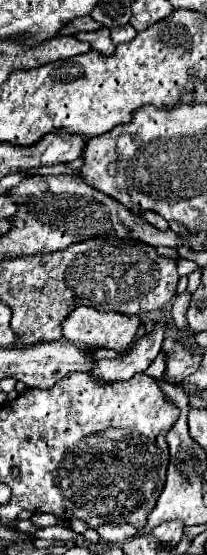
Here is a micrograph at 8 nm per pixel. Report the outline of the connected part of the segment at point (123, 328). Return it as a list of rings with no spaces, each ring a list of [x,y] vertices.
[[[80,306],[64,320],[62,334],[72,344],[84,344],[86,348],[106,348],[120,354],[130,348],[138,326],[138,316],[100,312],[90,306]]]

